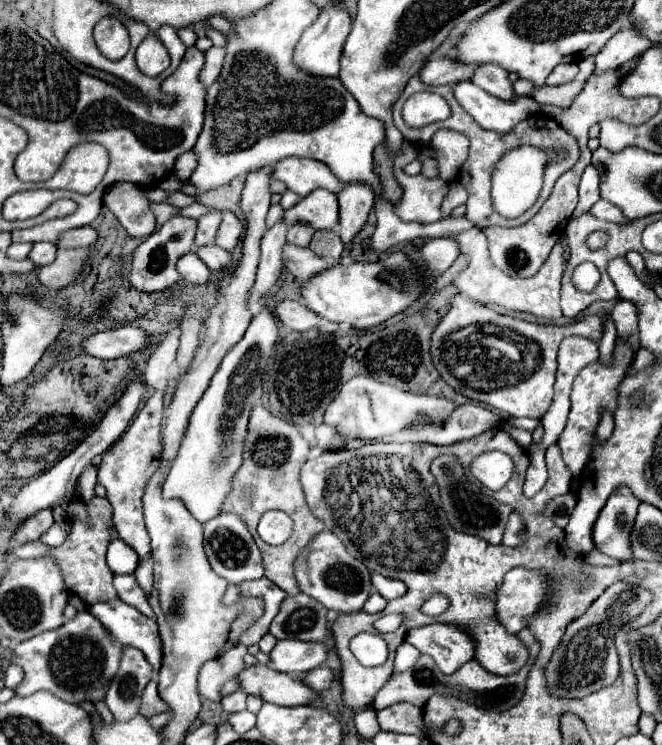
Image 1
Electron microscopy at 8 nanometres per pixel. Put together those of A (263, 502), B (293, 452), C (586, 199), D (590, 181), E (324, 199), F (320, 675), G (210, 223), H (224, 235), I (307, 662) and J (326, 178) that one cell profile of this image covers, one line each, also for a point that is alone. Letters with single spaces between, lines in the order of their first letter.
A B
C D
E
F
G
H
I
J

